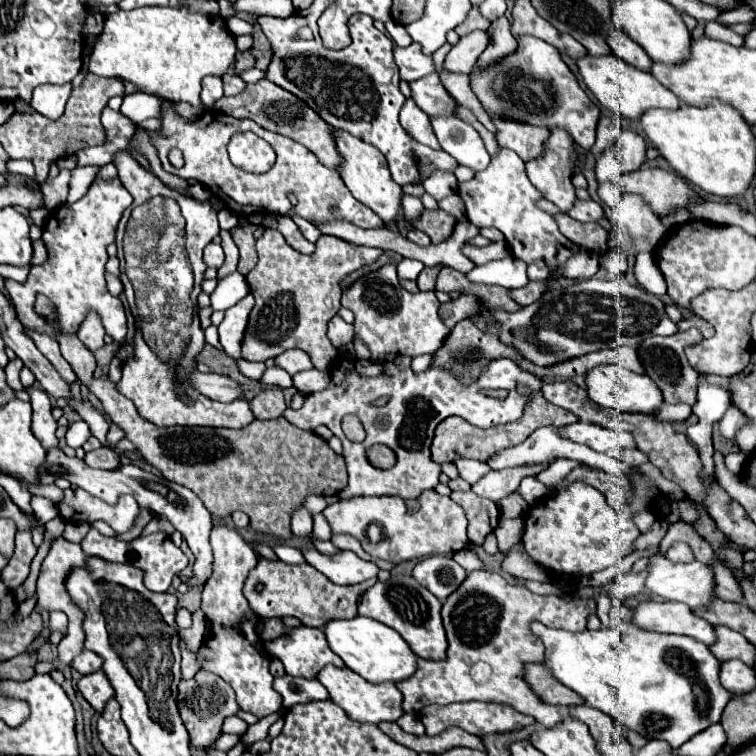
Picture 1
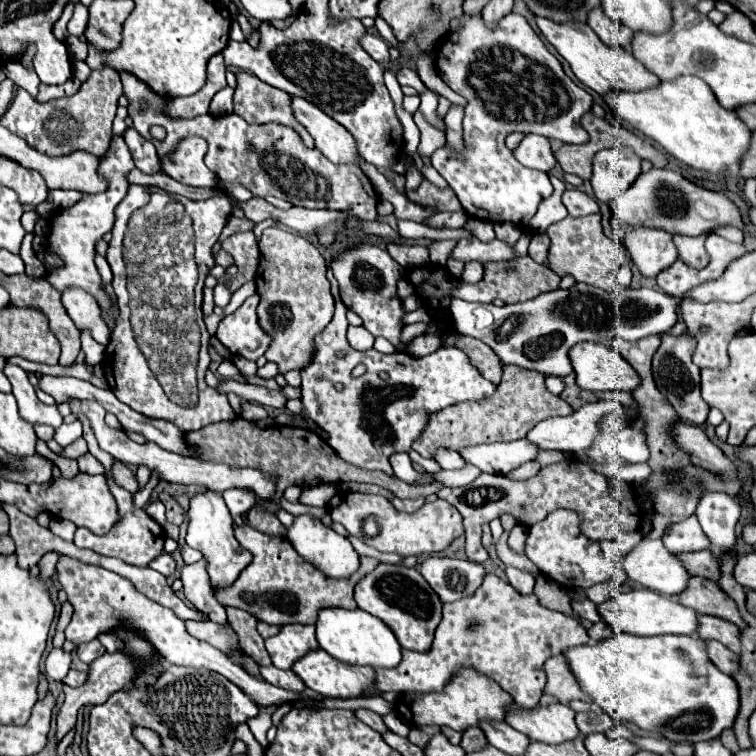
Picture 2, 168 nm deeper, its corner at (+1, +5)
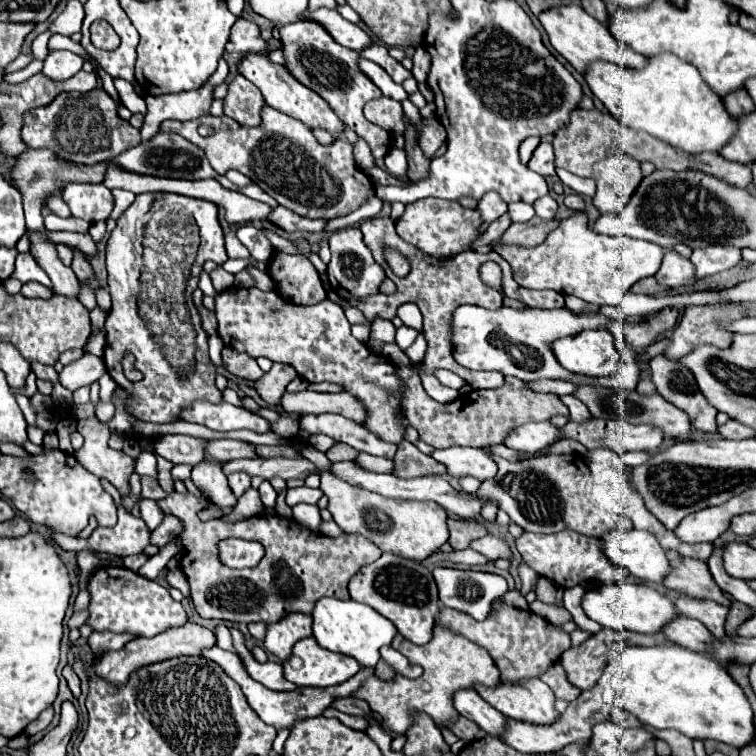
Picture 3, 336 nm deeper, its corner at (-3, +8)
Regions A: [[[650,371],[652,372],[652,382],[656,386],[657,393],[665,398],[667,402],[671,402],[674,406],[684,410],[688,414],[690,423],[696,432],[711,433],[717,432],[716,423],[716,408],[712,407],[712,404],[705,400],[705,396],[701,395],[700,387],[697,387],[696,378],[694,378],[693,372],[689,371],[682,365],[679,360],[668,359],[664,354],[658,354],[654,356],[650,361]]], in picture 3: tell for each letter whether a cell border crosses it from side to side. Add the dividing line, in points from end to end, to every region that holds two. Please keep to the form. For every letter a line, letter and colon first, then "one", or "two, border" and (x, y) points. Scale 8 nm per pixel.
A: one

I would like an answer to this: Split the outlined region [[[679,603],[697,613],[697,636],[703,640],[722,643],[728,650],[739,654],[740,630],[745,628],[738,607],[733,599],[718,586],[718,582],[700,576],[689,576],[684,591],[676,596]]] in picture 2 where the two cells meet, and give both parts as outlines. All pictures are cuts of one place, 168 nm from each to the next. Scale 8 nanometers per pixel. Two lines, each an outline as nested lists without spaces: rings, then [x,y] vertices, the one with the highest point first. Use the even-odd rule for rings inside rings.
[[[689,576],[684,591],[676,596],[679,603],[697,614],[714,615],[745,628],[738,607],[733,599],[718,586],[718,582],[700,576]]]
[[[697,614],[697,634],[700,639],[722,643],[728,650],[739,654],[740,629],[735,623],[714,615]]]

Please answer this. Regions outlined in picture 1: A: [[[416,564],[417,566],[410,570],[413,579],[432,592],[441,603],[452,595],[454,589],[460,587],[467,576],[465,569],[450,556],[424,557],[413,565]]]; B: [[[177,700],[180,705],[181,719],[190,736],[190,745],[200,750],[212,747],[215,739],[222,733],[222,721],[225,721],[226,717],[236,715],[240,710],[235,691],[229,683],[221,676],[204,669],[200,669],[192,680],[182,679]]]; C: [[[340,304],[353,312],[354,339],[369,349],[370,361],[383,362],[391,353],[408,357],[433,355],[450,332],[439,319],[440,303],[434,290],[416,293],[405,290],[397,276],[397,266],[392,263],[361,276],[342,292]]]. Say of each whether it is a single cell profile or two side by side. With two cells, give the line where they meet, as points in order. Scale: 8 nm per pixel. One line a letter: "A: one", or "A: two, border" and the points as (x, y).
A: one
B: one
C: one

